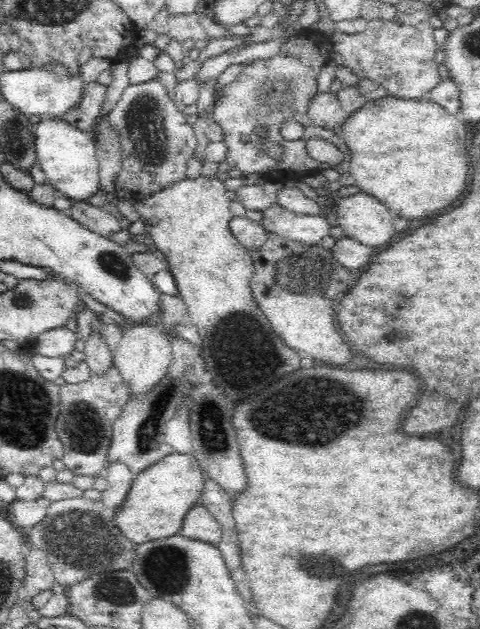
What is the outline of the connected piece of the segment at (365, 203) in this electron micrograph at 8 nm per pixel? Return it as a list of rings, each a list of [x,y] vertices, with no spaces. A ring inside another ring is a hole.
[[[363,192],[343,198],[339,208],[337,222],[345,237],[365,246],[385,246],[399,228],[399,221],[388,208]]]

